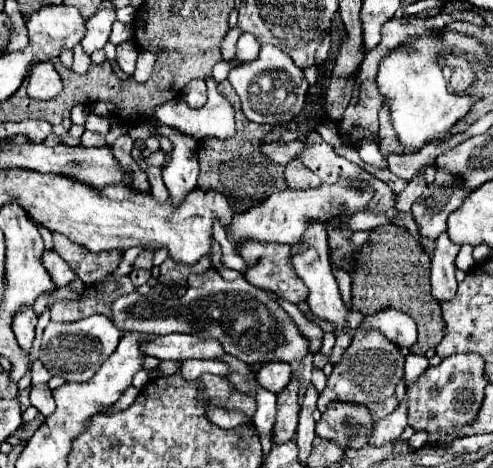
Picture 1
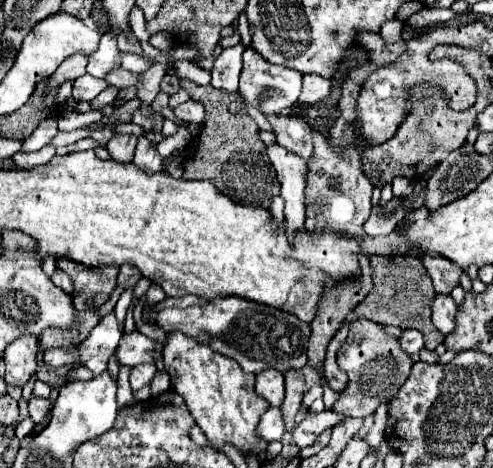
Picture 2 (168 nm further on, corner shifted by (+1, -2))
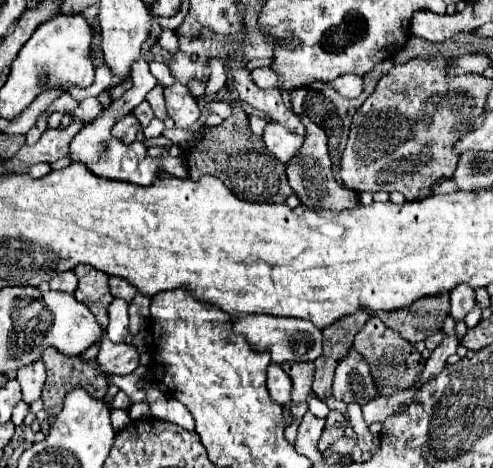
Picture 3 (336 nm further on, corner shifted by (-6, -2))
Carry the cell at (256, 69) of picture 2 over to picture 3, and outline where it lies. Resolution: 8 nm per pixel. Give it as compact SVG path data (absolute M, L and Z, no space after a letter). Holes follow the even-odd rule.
M255 68L251 76L259 88L277 88L277 74L271 68Z

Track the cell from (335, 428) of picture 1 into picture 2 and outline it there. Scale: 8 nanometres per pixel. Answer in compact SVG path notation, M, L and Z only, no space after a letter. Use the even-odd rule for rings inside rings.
M324 410L320 414L312 414L308 412L306 418L294 428L292 436L294 436L294 442L298 444L298 448L304 448L308 446L312 440L316 440L316 436L328 428L334 428L336 424L344 422L344 414L336 414L332 410Z

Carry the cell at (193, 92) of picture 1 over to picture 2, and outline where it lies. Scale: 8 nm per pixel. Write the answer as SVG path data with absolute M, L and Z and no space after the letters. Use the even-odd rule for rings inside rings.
M192 98L184 104L178 104L174 108L174 114L184 122L192 122L192 124L202 124L204 122L204 106L198 100L192 100Z

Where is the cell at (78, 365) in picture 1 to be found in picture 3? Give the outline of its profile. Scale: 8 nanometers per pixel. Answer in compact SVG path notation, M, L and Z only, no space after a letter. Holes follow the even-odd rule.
M113 298L109 304L109 326L107 326L107 338L111 342L123 342L129 334L129 304L127 300Z

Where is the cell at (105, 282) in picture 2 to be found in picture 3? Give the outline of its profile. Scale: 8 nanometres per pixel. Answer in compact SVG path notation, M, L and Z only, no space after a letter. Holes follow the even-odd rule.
M83 264L77 266L73 272L79 278L75 298L89 306L101 328L107 328L107 306L113 298L109 294L109 276L105 276L101 270Z

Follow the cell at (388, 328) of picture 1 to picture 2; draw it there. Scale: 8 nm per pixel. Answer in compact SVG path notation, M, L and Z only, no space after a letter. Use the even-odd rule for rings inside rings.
M404 328L398 342L400 342L400 346L402 346L402 350L406 354L414 354L414 352L418 352L424 346L424 338L422 338L420 330L414 330L414 328L410 328L410 330Z

